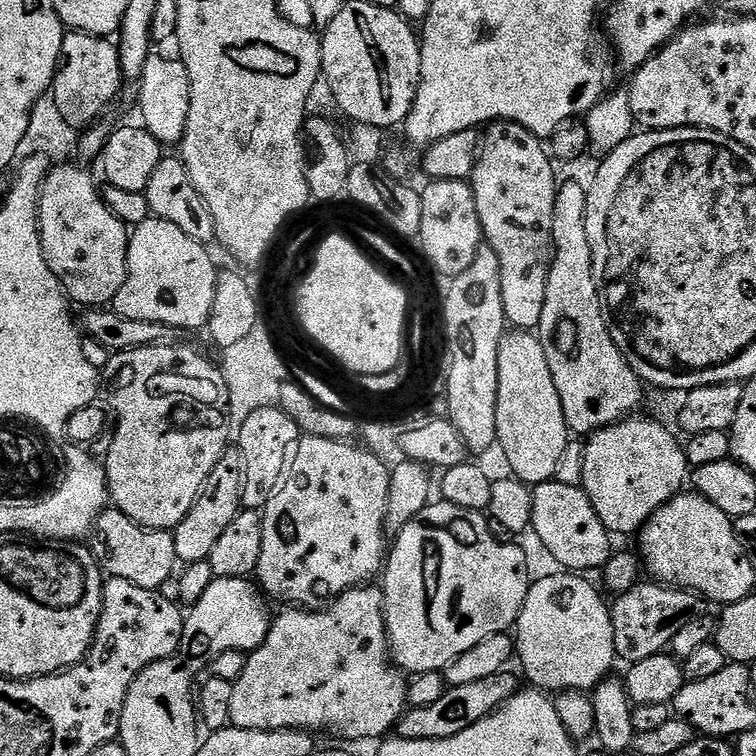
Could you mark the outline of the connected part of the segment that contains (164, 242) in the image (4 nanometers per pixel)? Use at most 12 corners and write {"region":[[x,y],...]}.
{"region":[[149,218],[128,237],[111,307],[177,330],[207,325],[205,245]]}

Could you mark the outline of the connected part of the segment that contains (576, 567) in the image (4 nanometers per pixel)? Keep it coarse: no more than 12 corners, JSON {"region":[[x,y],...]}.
{"region":[[583,487],[532,491],[532,532],[561,569],[599,571],[614,547]]}

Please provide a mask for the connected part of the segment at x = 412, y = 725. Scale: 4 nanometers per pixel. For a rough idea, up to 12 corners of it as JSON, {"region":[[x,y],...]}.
{"region":[[496,675],[447,687],[433,705],[407,709],[404,740],[441,740],[488,717],[519,692]]}

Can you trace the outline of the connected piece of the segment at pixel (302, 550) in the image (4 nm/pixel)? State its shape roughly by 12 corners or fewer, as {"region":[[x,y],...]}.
{"region":[[300,437],[254,573],[284,606],[386,563],[390,468]]}

